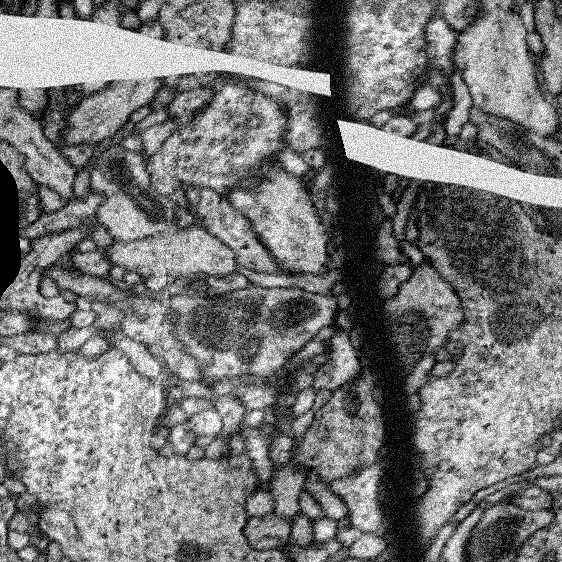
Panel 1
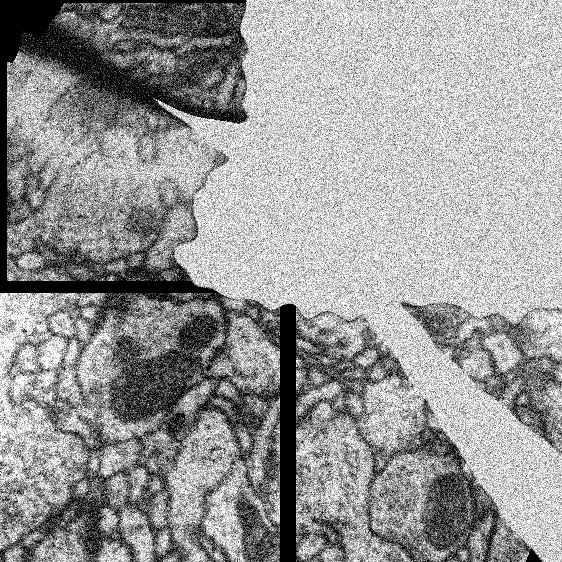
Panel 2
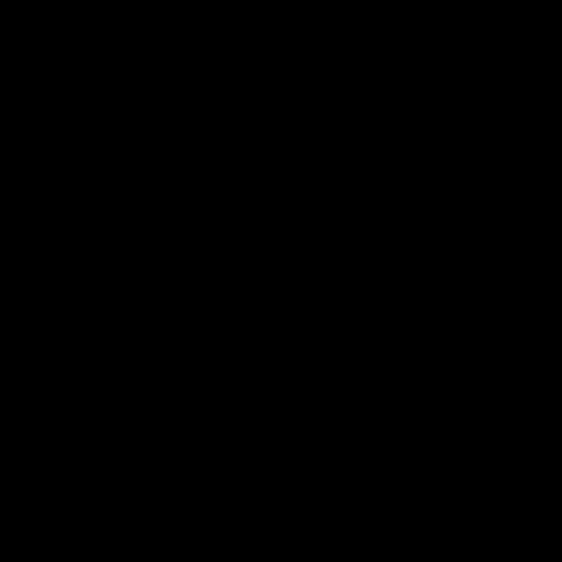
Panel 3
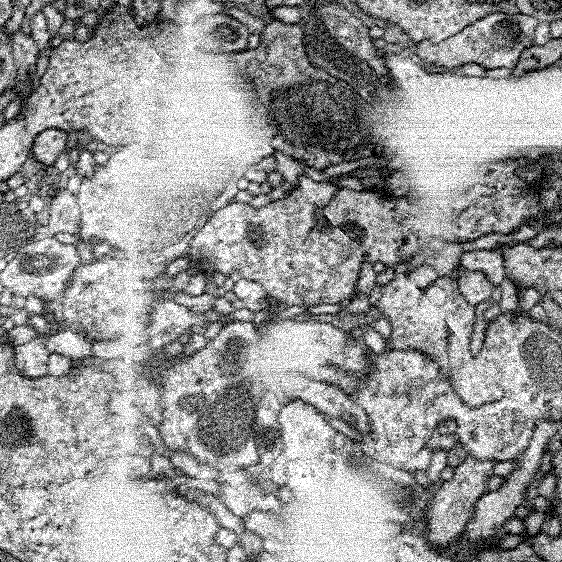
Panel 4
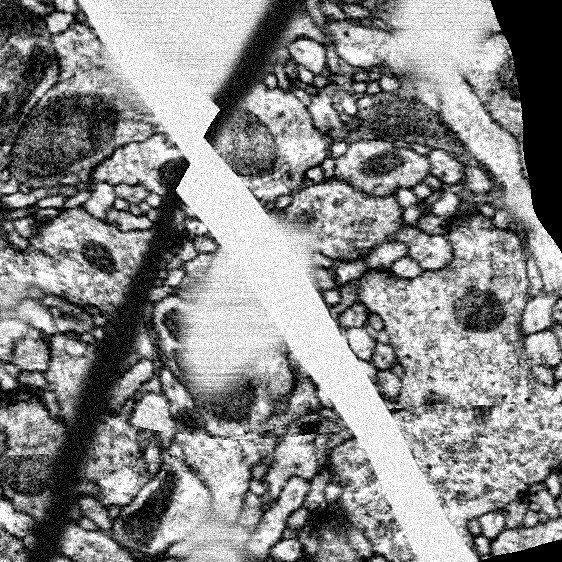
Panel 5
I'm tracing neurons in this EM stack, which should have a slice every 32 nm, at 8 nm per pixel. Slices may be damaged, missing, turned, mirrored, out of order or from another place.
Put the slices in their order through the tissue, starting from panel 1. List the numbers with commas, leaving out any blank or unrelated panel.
1, 4, 5, 2

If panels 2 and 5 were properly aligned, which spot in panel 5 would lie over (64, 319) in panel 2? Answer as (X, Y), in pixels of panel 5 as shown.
(355, 310)

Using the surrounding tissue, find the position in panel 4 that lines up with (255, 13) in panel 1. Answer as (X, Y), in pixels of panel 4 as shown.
(534, 404)

